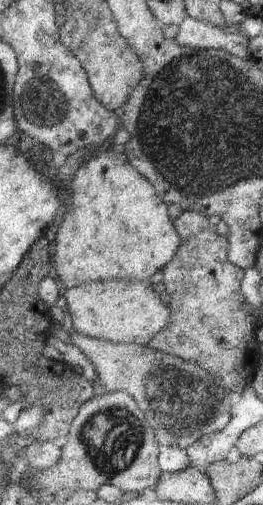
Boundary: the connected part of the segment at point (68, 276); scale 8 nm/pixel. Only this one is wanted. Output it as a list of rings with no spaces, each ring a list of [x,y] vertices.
[[[119,148],[94,152],[76,171],[70,184],[72,205],[66,213],[56,241],[55,273],[68,287],[77,288],[88,282],[106,280],[148,281],[156,271],[163,270],[177,255],[181,247],[174,221],[168,215],[168,204],[157,189],[132,164],[129,157]]]

